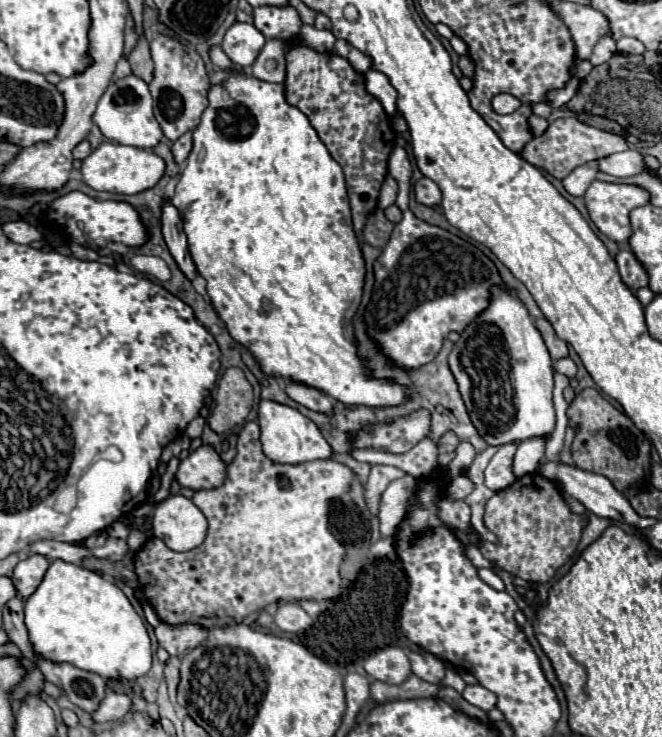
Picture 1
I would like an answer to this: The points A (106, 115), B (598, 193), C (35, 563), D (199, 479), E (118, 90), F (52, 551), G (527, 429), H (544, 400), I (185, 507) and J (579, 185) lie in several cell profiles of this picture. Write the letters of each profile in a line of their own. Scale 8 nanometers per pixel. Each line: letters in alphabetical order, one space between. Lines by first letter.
A E
B
C
D
F
G H
I
J

